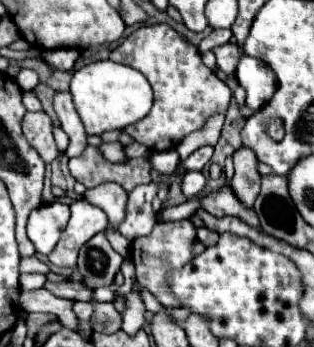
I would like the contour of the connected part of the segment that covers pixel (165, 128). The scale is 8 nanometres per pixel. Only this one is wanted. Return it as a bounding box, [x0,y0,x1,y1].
[109,24,231,152]

